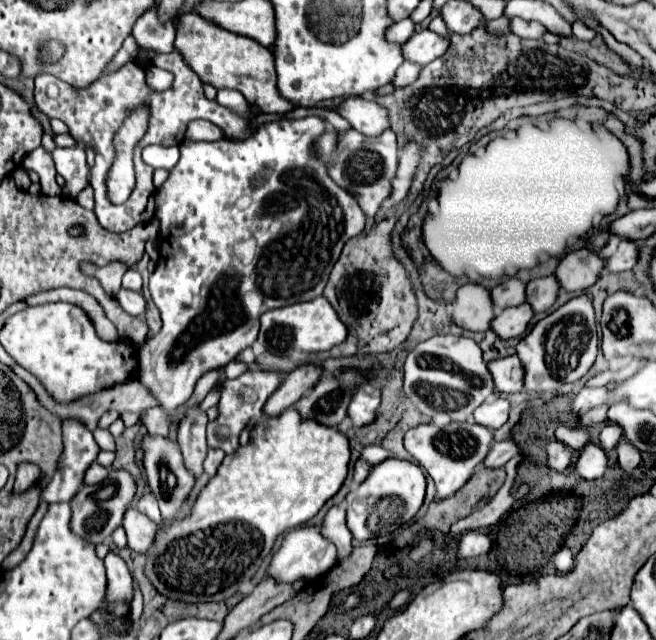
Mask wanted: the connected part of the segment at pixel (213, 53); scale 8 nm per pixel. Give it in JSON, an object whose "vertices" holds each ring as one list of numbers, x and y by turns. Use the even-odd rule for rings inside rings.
{"vertices":[[196,12,180,16,180,26,176,30,176,50,182,54,184,62,200,76,202,82,214,88,234,88,244,94,244,98,268,114,286,114,296,108,290,100,282,98,276,86,276,64,270,48,252,42,248,36,232,34,218,24,202,18]]}

